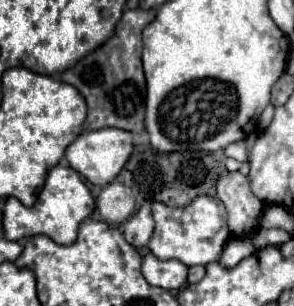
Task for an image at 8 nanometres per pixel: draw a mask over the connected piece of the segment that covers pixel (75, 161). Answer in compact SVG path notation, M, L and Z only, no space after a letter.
M101 128L101 130L93 130L93 132L81 132L67 146L65 158L67 158L69 166L77 174L85 176L91 184L107 186L121 172L121 168L129 160L131 152L133 152L133 136L131 136L131 132L123 132L119 128Z

